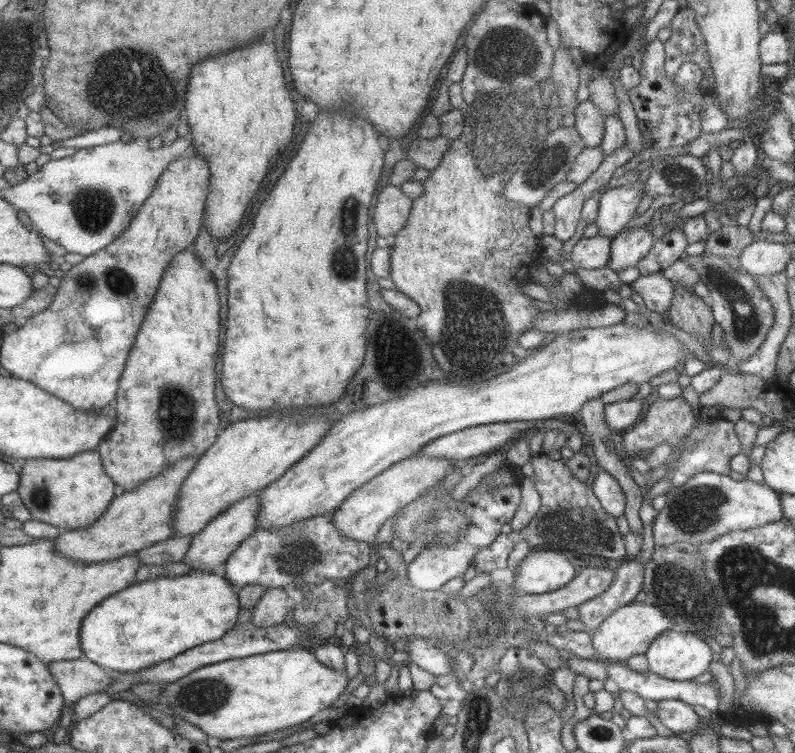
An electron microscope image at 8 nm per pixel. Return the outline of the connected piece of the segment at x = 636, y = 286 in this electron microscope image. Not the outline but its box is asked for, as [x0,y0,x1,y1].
[629,272,673,312]

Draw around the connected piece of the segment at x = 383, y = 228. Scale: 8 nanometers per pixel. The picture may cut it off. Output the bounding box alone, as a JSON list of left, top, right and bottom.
[372,186,412,239]

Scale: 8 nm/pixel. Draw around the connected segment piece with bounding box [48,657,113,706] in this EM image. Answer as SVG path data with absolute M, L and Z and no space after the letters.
M86 657L48 663L48 667L69 706L89 694L103 692L113 681L110 670Z

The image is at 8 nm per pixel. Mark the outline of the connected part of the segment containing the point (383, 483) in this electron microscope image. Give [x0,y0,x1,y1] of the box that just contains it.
[331,456,453,544]

